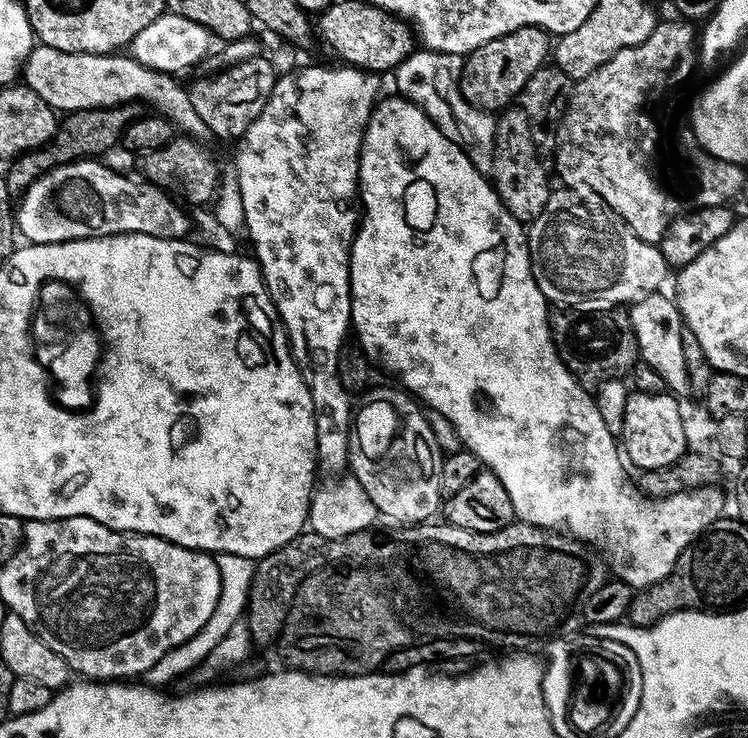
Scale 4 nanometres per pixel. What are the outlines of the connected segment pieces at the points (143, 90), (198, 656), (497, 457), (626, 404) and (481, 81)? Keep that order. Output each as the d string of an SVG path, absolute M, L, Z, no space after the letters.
M37 43L33 48L26 65L27 87L34 89L57 113L114 108L123 104L150 106L152 108L149 109L172 121L177 129L187 135L193 138L207 137L208 126L196 112L193 93L188 93L176 80L179 79L175 75L142 66L128 54L99 56L85 52L63 52L42 43Z
M221 552L215 557L215 561L219 570L220 594L214 614L210 616L210 621L206 622L205 626L202 626L202 630L194 638L188 639L182 646L178 646L174 650L167 651L150 670L144 672L142 680L147 686L164 688L172 680L178 677L178 679L185 677L199 663L205 660L206 656L210 654L222 638L224 638L225 634L229 632L230 627L243 617L247 609L249 588L253 582L256 560L246 555Z
M381 99L377 103L368 120L368 129L364 131L364 147L360 158L362 219L357 227L356 237L352 239L348 267L352 279L351 331L354 336L356 332L356 340L360 343L361 350L369 356L369 361L377 360L386 371L393 372L401 380L399 383L425 409L442 414L442 418L446 418L454 426L454 430L458 430L461 445L473 452L480 459L481 465L494 473L502 486L506 486L506 494L510 494L517 521L567 533L593 549L603 549L611 567L615 569L615 579L626 582L634 590L649 588L651 584L656 584L666 578L666 574L670 574L686 546L693 544L703 532L708 531L710 525L725 515L723 494L719 492L719 487L705 486L653 498L637 487L633 477L632 480L628 477L629 469L618 447L617 437L616 440L612 437L613 429L602 422L602 414L598 414L593 393L576 380L576 375L561 360L554 343L554 332L552 336L548 329L550 305L534 282L525 225L516 220L514 214L510 214L510 210L496 193L495 183L476 167L471 155L461 145L446 138L440 127L411 100L395 99Z
M633 391L628 399L623 401L622 452L633 469L636 467L636 470L653 472L659 468L668 468L683 458L689 444L688 436L684 433L684 416L680 413L679 403L681 404L681 401L667 391L658 394Z
M525 26L514 30L510 34L506 34L497 40L486 42L480 48L475 48L474 51L469 52L462 64L462 95L473 109L480 110L480 108L500 108L504 110L509 107L519 97L520 93L524 91L526 82L539 70L545 67L546 59L550 56L550 36L549 33L543 32L541 28L534 26Z

